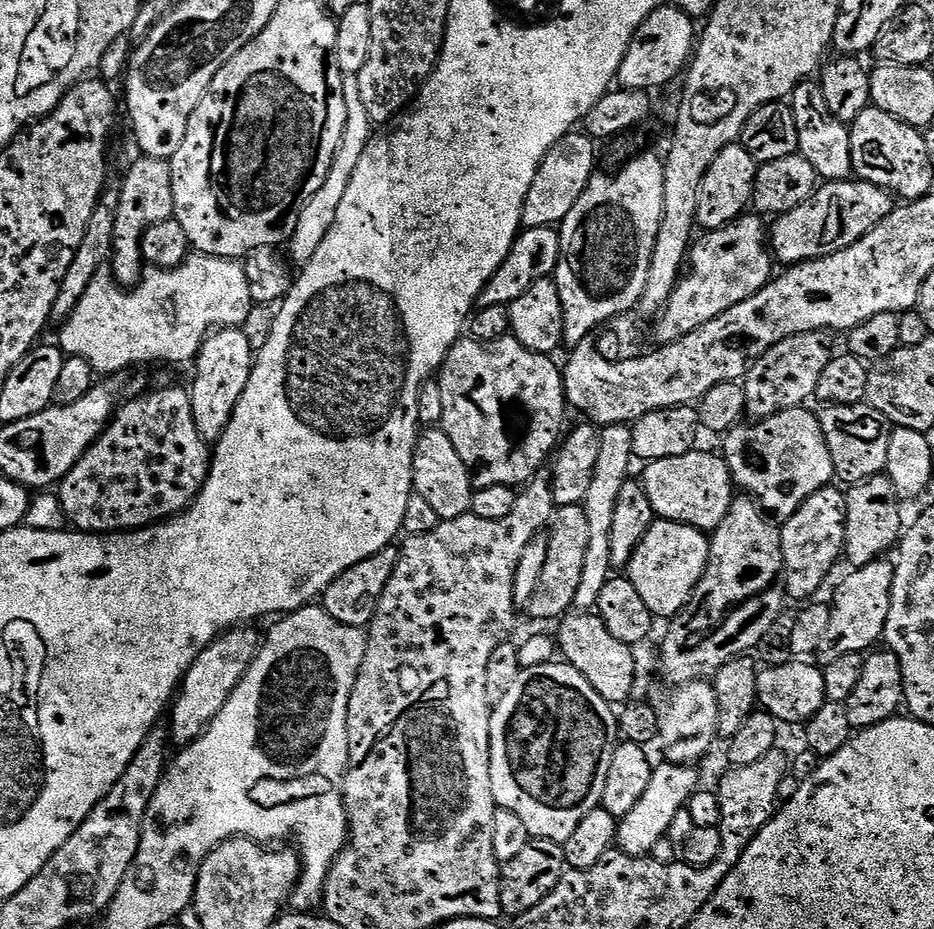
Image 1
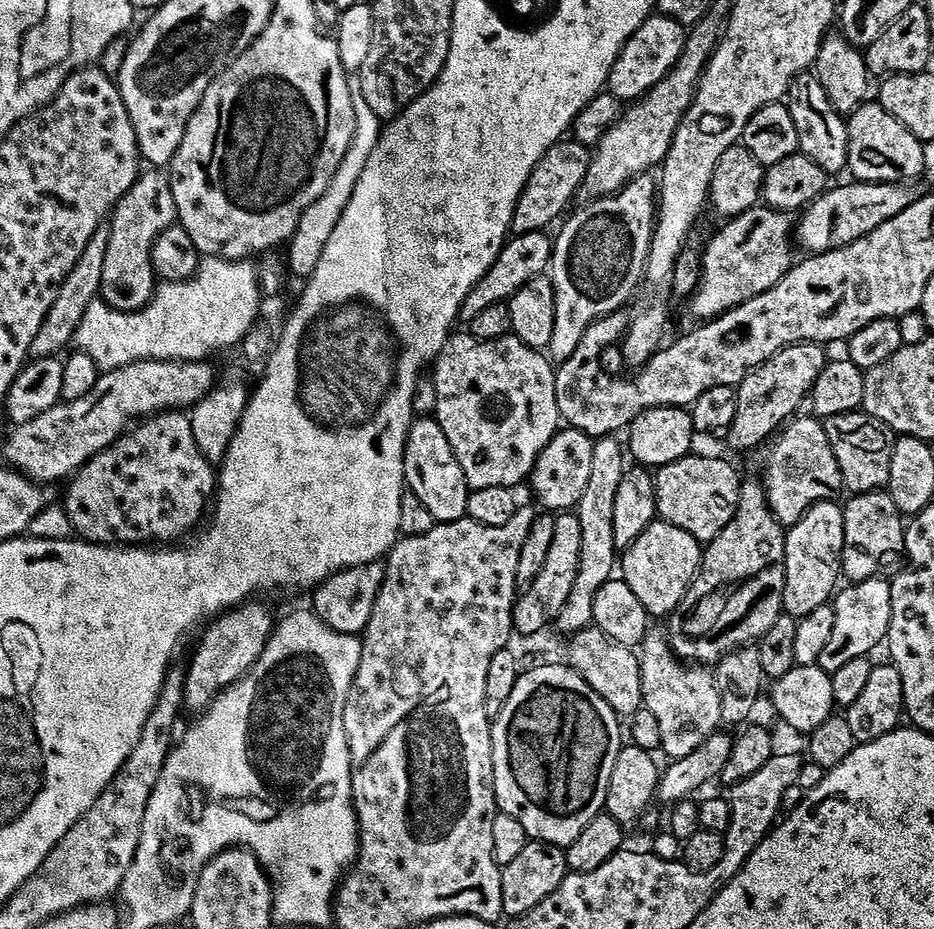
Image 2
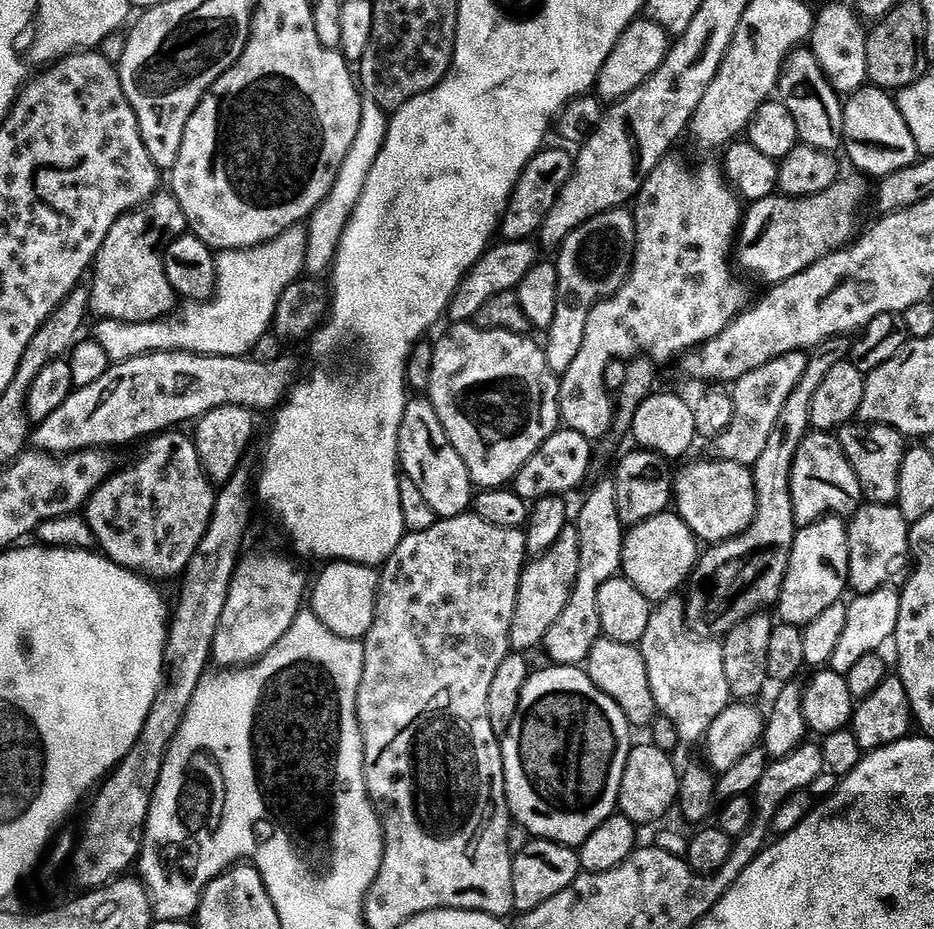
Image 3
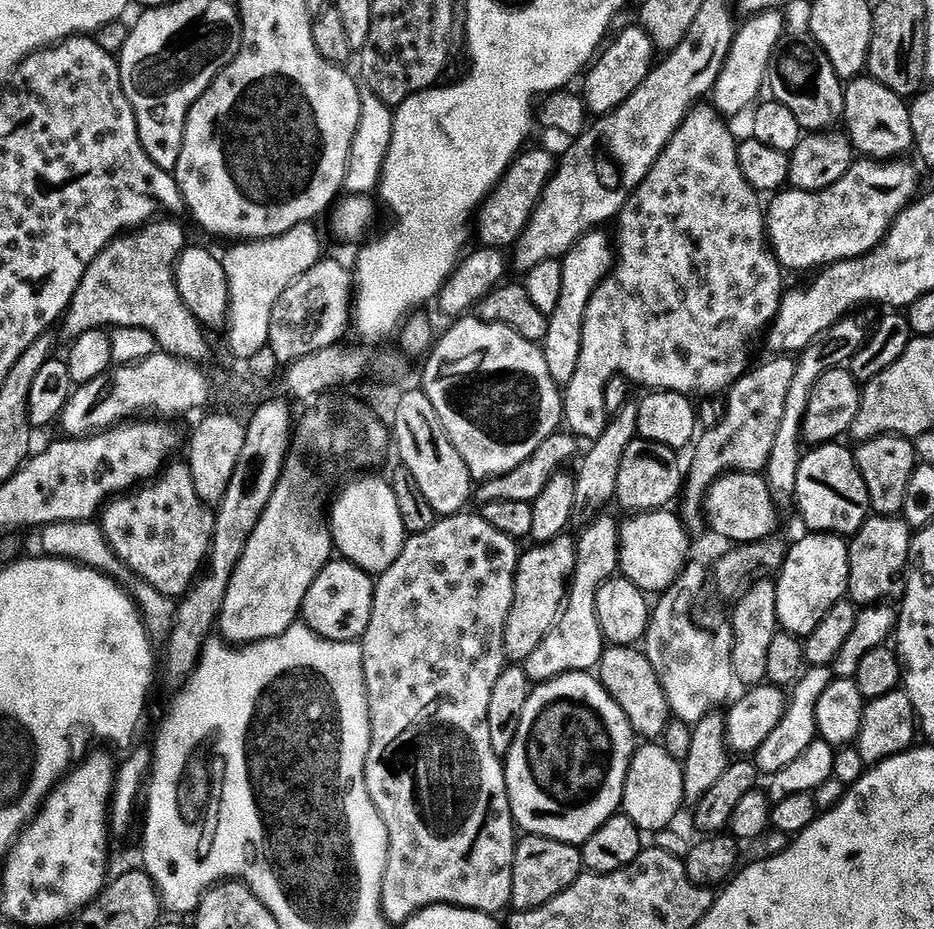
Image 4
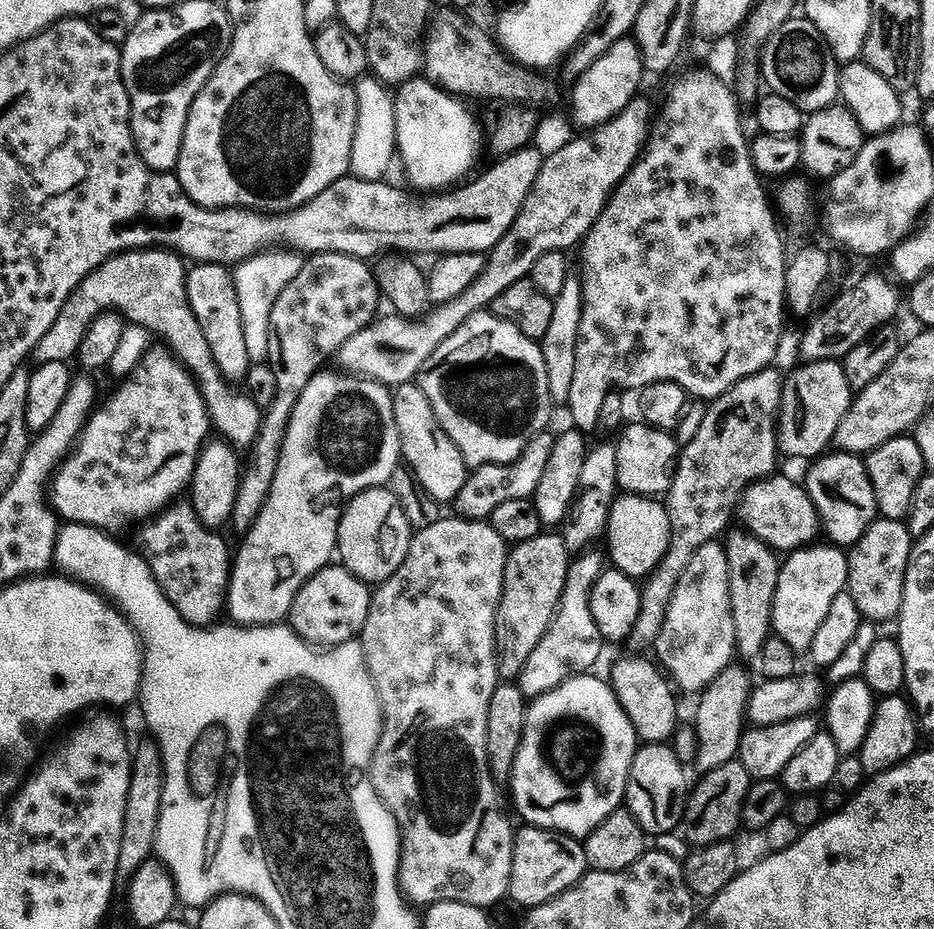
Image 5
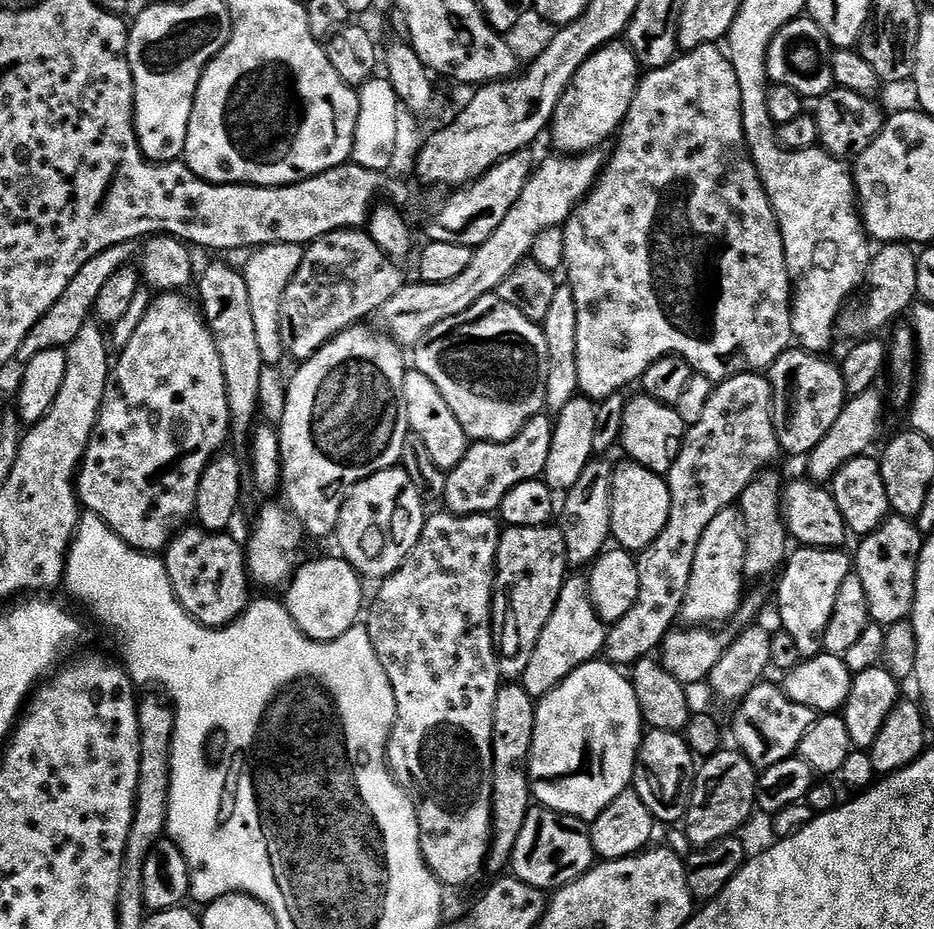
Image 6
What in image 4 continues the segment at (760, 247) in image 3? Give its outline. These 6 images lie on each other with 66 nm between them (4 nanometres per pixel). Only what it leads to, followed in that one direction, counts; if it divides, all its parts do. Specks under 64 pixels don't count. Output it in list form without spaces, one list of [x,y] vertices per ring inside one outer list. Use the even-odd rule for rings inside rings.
[[[860,158],[850,166],[848,173],[834,186],[821,192],[797,192],[781,190],[771,197],[772,205],[766,208],[766,235],[772,254],[781,269],[792,272],[808,272],[823,269],[840,260],[853,260],[865,256],[884,239],[893,221],[903,212],[916,190],[916,172],[902,158],[883,160]]]

